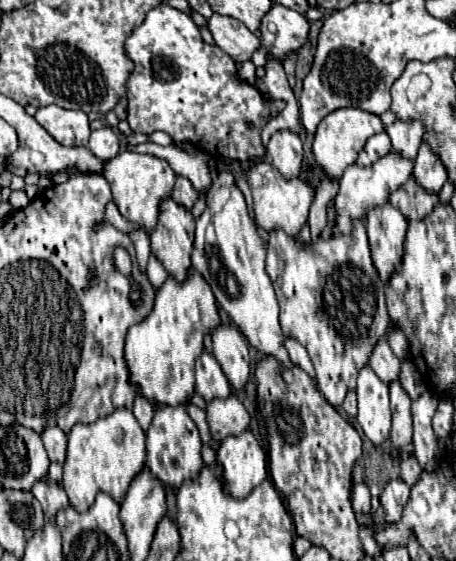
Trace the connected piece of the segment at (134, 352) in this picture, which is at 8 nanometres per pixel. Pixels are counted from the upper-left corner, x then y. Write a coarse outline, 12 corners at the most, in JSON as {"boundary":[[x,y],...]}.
{"boundary":[[190,268],[126,336],[130,380],[166,406],[194,392],[204,330],[220,326]]}

